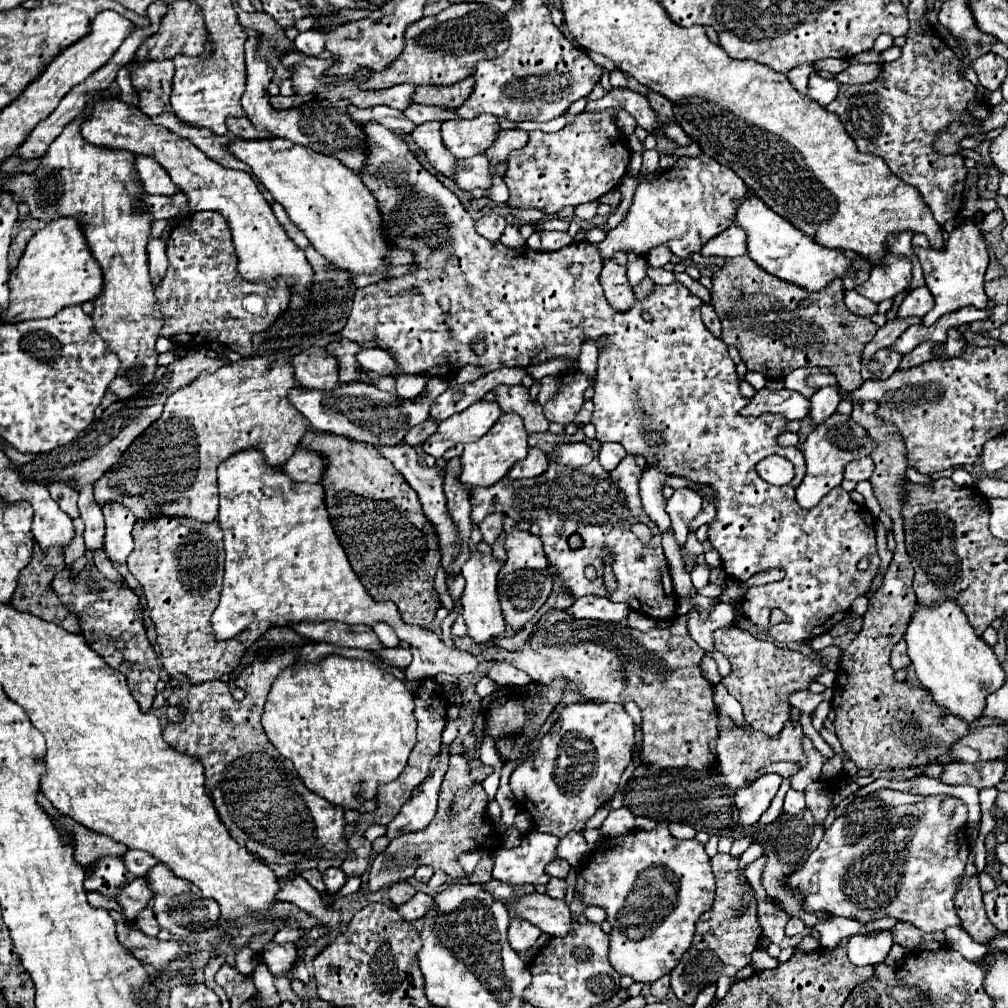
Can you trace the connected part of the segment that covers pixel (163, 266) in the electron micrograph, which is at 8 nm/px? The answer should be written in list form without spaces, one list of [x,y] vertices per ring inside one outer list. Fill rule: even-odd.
[[[164,237],[150,239],[150,243],[148,243],[148,263],[150,263],[150,277],[152,277],[154,285],[158,285],[158,281],[164,277],[166,269],[170,267],[168,257],[166,257]]]

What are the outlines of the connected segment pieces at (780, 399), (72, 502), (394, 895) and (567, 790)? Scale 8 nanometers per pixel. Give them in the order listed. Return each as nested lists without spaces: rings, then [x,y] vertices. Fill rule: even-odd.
[[[760,389],[756,391],[754,397],[748,399],[748,405],[740,411],[740,415],[752,415],[760,417],[764,413],[778,413],[784,419],[804,419],[808,415],[810,401],[802,397],[800,393],[780,389],[780,391],[770,391],[770,389]]]
[[[48,485],[47,488],[62,511],[66,511],[72,519],[78,517],[78,507],[76,507],[78,493],[74,493],[74,489],[70,489],[68,485]]]
[[[408,881],[394,883],[394,885],[390,885],[390,889],[388,889],[388,897],[390,897],[390,901],[392,901],[394,905],[398,905],[400,901],[410,899],[414,893],[416,893],[416,889],[414,889],[412,883],[408,883]]]
[[[594,701],[566,705],[552,729],[540,739],[538,751],[534,751],[530,759],[512,771],[510,789],[516,797],[516,805],[520,811],[532,817],[534,827],[542,833],[550,833],[562,839],[570,831],[582,831],[584,823],[594,815],[594,811],[612,799],[624,769],[632,761],[632,751],[634,721],[626,713],[624,705]]]

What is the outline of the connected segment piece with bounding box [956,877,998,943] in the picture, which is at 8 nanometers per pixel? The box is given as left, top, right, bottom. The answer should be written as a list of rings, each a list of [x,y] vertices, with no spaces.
[[[964,877],[956,895],[956,911],[962,919],[962,929],[978,943],[990,943],[998,929],[990,923],[982,903],[978,877]]]

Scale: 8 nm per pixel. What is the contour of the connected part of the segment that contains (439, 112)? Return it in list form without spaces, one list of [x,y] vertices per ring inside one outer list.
[[[410,105],[402,111],[410,121],[426,123],[426,121],[448,121],[448,119],[458,119],[454,117],[452,109],[442,109],[442,107],[428,107],[428,105]]]

